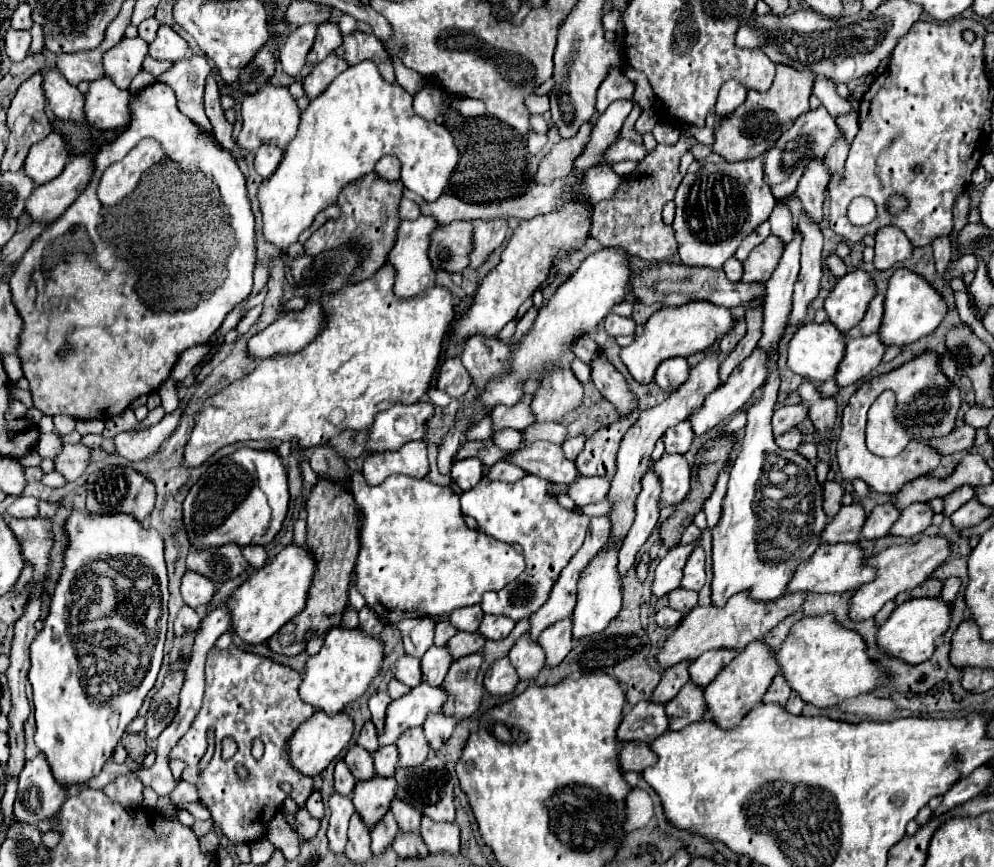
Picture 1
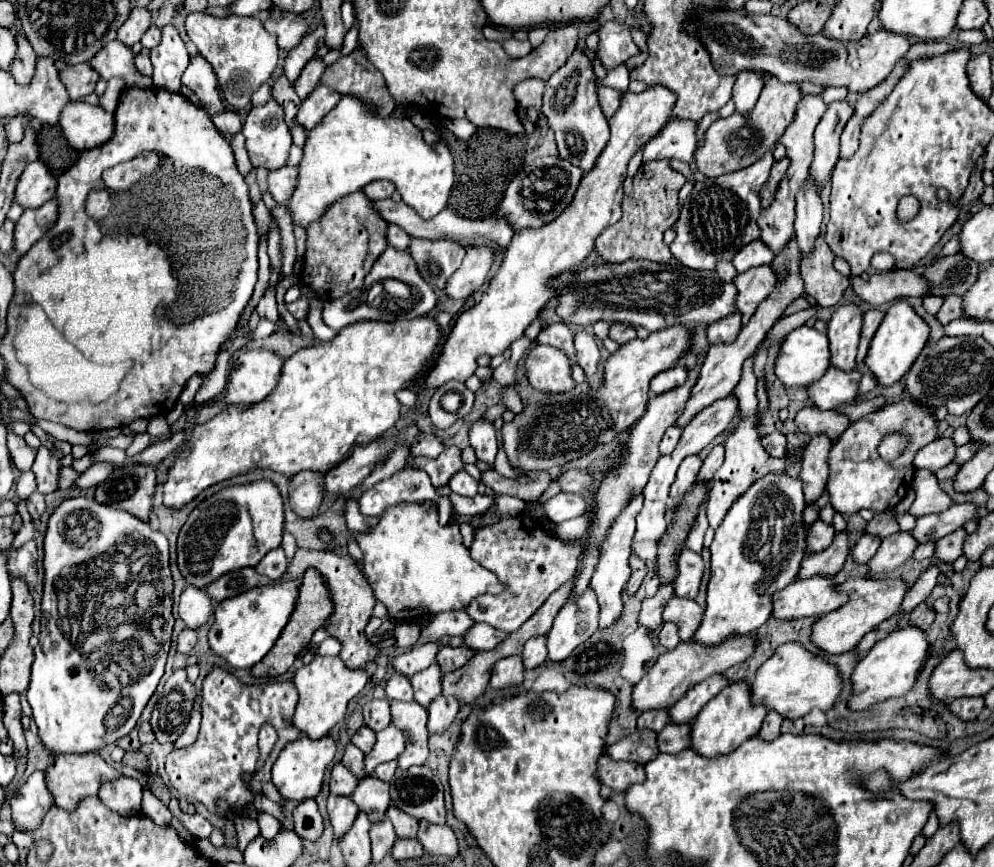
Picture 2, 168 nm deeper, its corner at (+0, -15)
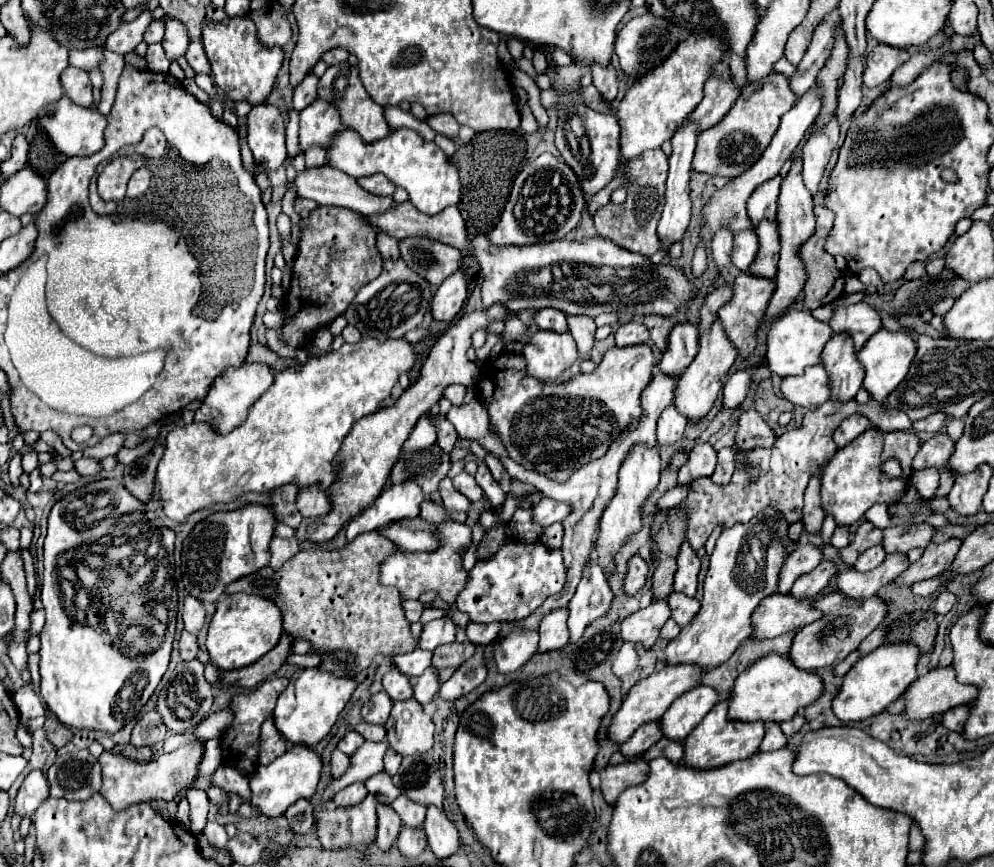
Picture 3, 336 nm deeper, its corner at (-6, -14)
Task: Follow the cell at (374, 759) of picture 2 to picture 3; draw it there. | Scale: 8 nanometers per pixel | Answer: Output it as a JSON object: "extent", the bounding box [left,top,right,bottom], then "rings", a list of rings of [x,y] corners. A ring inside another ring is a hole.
{"extent":[322,742,386,802],"rings":[[[364,742],[356,754],[350,756],[350,768],[340,776],[332,778],[332,782],[322,792],[322,802],[330,802],[338,790],[342,790],[348,784],[364,782],[372,774],[382,772],[382,758],[386,752],[386,742]]]}

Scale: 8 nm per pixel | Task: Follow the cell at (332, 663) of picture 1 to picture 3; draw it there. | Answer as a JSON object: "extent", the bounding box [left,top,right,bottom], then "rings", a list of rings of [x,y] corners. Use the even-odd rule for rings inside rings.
{"extent":[274,668,356,746],"rings":[[[298,668],[290,678],[288,688],[278,696],[274,726],[286,738],[286,742],[316,746],[330,732],[354,690],[356,680],[352,678],[338,678],[330,672],[320,672],[318,668]]]}

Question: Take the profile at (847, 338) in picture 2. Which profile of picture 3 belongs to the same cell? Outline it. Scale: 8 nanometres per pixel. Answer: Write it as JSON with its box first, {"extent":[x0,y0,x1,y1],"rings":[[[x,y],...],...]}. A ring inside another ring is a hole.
{"extent":[822,334,864,402],"rings":[[[834,334],[822,352],[822,366],[830,376],[832,398],[838,402],[854,400],[862,388],[864,368],[856,358],[852,338],[848,334]]]}

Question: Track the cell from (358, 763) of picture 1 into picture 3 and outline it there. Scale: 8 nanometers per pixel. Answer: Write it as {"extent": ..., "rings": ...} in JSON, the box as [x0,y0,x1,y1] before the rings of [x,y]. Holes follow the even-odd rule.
{"extent":[338,730,364,756],"rings":[[[350,730],[350,732],[348,732],[348,734],[338,742],[338,748],[340,748],[342,752],[346,752],[348,756],[352,756],[352,754],[362,746],[362,742],[364,742],[364,738],[360,738],[358,732]]]}

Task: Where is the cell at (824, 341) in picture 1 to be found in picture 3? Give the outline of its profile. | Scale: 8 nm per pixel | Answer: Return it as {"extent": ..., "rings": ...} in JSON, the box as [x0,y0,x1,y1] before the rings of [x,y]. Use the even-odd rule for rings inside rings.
{"extent":[766,308,832,376],"rings":[[[790,308],[782,316],[774,318],[766,336],[766,362],[768,368],[778,376],[800,376],[806,366],[818,364],[824,344],[830,340],[832,328],[820,320],[816,320],[808,310]]]}

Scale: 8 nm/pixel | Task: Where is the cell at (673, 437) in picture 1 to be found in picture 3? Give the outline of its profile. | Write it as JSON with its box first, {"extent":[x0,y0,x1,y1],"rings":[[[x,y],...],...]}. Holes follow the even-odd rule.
{"extent":[656,406,688,444],"rings":[[[668,406],[664,408],[664,412],[660,414],[660,422],[658,422],[658,430],[656,430],[656,438],[658,438],[658,444],[672,444],[676,440],[682,438],[684,434],[684,428],[688,424],[688,418],[684,418],[676,406]]]}

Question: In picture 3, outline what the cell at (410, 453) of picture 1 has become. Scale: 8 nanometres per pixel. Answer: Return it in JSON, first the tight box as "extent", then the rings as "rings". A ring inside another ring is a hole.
{"extent":[346,482,424,540],"rings":[[[402,482],[384,488],[372,506],[346,526],[346,540],[354,540],[358,534],[380,530],[404,518],[416,518],[422,500],[424,494],[416,482]]]}

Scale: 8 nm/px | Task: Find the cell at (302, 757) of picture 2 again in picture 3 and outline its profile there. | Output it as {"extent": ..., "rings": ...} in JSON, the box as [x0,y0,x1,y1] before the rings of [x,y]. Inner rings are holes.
{"extent":[250,746,322,818],"rings":[[[288,746],[282,756],[278,756],[268,766],[256,766],[256,774],[250,776],[250,804],[258,808],[260,816],[276,818],[282,816],[288,806],[300,798],[310,798],[316,792],[322,772],[320,756],[306,746]]]}

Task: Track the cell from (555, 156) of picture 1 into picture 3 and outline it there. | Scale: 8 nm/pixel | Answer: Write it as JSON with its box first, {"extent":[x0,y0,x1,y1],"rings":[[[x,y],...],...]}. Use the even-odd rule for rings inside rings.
{"extent":[488,154,584,246],"rings":[[[542,154],[516,176],[498,224],[488,232],[492,246],[524,246],[566,238],[580,224],[584,194],[572,168],[552,154]]]}

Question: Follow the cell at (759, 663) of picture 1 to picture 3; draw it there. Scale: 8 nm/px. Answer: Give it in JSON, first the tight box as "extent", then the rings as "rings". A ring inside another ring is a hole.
{"extent":[684,700,764,770],"rings":[[[728,700],[718,702],[714,710],[692,730],[684,740],[684,764],[690,768],[708,770],[720,768],[734,760],[744,760],[758,752],[758,746],[764,738],[764,724],[762,722],[732,722],[726,718],[728,714]]]}

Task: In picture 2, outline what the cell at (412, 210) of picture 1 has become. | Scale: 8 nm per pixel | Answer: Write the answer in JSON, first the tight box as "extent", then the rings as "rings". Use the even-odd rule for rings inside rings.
{"extent":[386,225,412,249],"rings":[[[390,225],[386,237],[388,237],[388,245],[392,245],[392,247],[396,247],[396,249],[406,249],[408,243],[410,243],[410,239],[412,239],[412,237],[410,237],[406,231],[402,231],[402,227],[398,227],[398,225]]]}

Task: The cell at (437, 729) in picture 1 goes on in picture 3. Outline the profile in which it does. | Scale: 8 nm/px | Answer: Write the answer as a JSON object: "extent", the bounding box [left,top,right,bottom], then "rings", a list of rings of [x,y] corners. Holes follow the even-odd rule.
{"extent":[440,644,488,700],"rings":[[[480,644],[476,654],[468,662],[460,664],[456,668],[456,672],[452,674],[452,678],[442,684],[440,696],[446,700],[456,700],[456,698],[472,692],[476,686],[480,686],[484,682],[486,674],[488,674],[488,666],[484,662],[484,644]]]}

